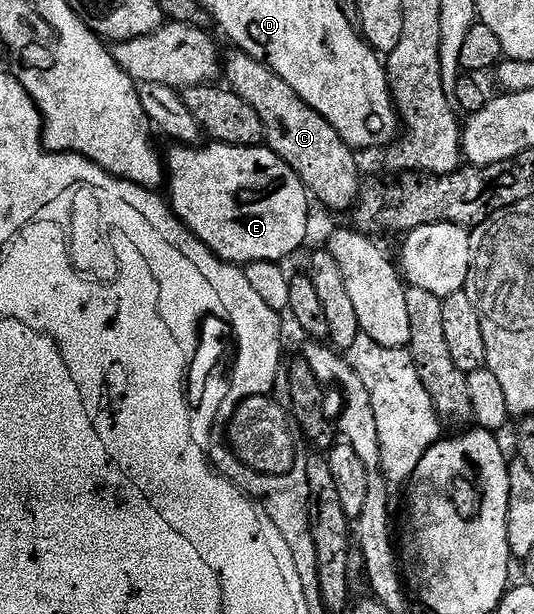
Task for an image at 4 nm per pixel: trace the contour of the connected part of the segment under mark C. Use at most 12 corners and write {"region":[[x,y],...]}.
{"region":[[232,51],[227,84],[267,148],[328,209],[360,199],[357,154],[264,62]]}

